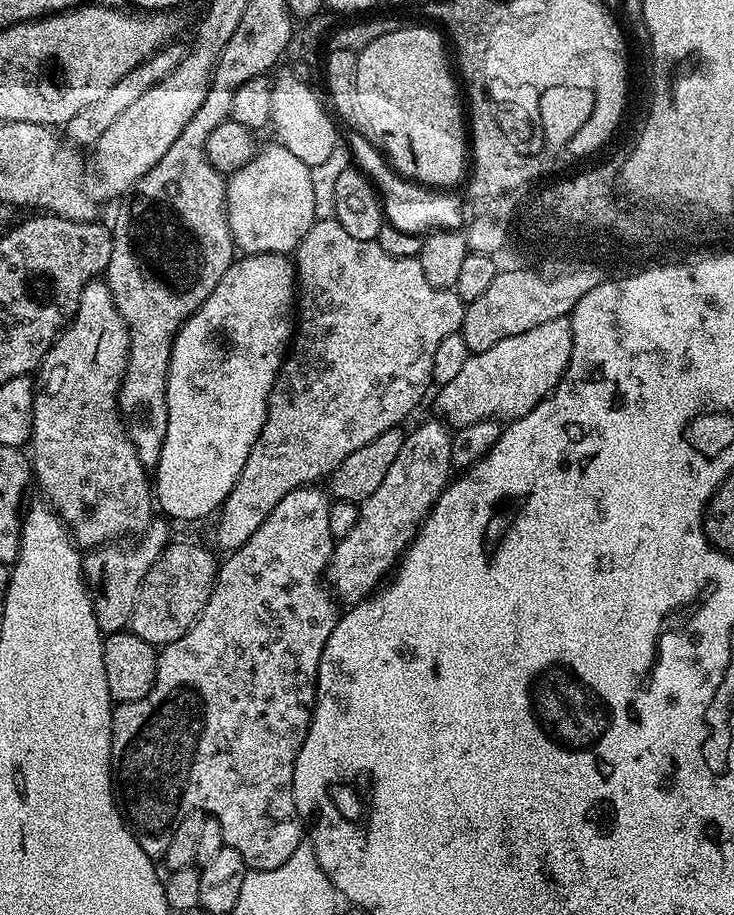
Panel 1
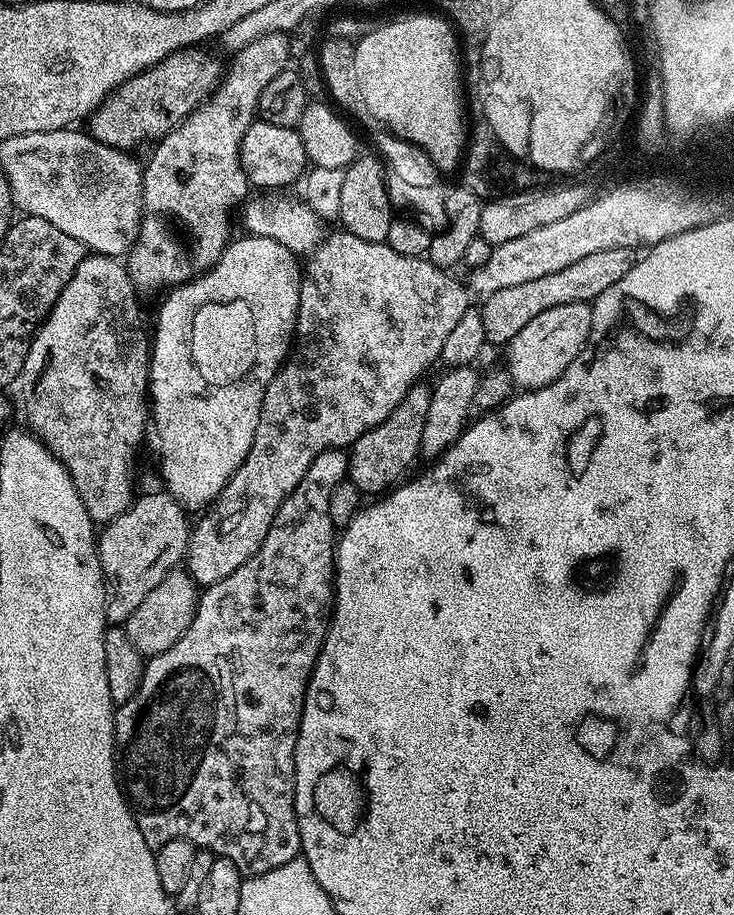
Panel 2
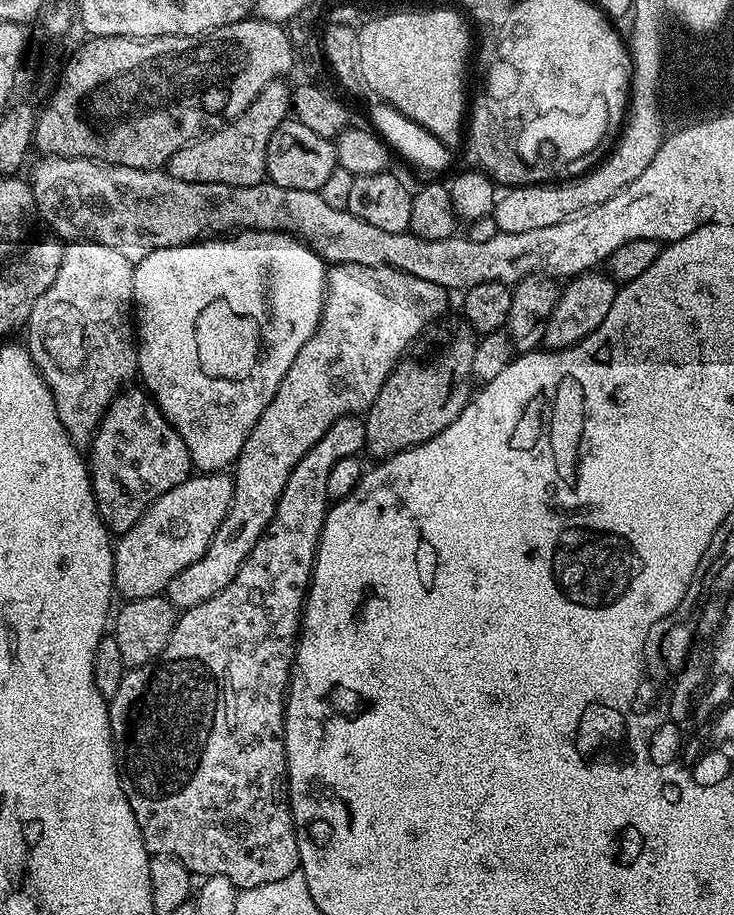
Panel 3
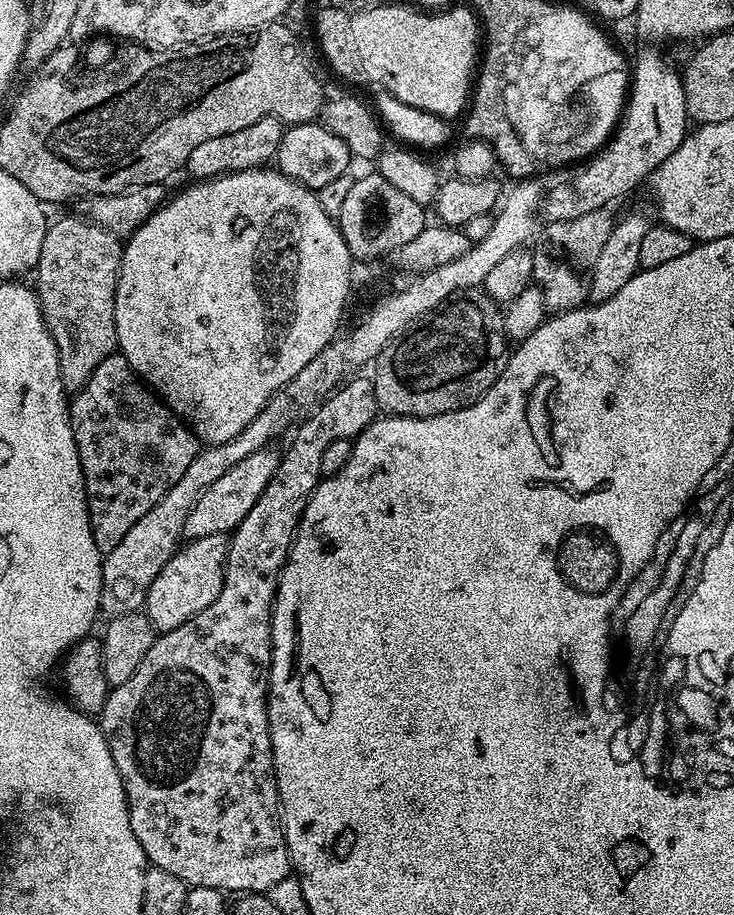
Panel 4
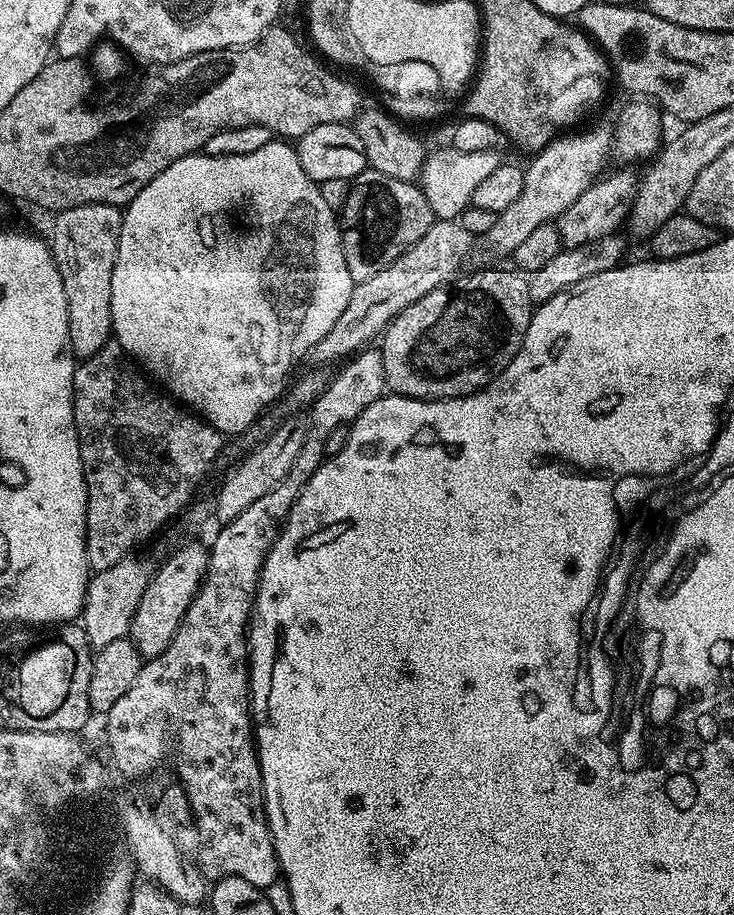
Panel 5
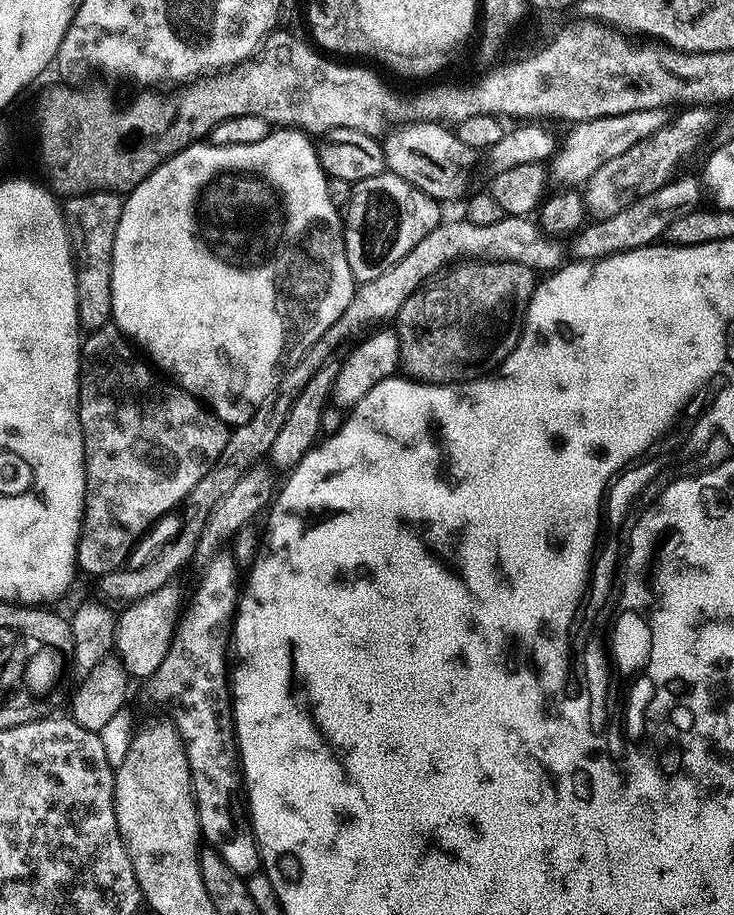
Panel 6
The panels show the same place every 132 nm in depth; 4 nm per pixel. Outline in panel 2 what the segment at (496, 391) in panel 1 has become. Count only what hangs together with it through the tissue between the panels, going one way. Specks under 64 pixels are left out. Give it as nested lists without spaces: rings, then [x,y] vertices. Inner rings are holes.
[[[566,302],[566,306],[550,306],[550,310],[542,310],[542,314],[538,314],[538,318],[532,319],[531,322],[526,322],[526,326],[522,326],[522,330],[518,330],[516,337],[509,341],[506,346],[506,351],[510,356],[510,361],[508,361],[506,367],[511,372],[513,381],[524,390],[541,388],[550,382],[554,382],[563,374],[566,366],[570,366],[570,362],[574,362],[574,358],[578,358],[578,354],[590,338],[591,329],[591,303]]]

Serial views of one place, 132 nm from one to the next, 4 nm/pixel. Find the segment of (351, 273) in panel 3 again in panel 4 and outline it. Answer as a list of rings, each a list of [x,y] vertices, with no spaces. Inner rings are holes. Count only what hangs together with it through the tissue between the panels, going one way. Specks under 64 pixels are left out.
[[[225,534],[192,540],[177,548],[170,562],[162,566],[158,578],[150,582],[143,607],[157,633],[163,634],[190,622],[190,618],[202,614],[202,610],[206,610],[206,606],[210,606],[210,602],[222,594],[224,566],[228,562],[228,541],[229,537]]]

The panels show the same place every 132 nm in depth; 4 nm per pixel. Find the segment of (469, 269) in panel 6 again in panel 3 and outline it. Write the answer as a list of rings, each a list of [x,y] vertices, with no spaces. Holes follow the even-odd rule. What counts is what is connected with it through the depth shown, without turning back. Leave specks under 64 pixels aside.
[[[441,319],[420,335],[420,339],[401,356],[394,371],[386,378],[382,390],[378,390],[378,398],[374,398],[374,402],[368,407],[364,420],[366,452],[367,455],[376,456],[372,458],[387,458],[395,452],[430,442],[430,438],[434,438],[434,434],[442,434],[442,430],[446,430],[446,426],[450,426],[450,422],[454,422],[468,404],[470,391],[468,392],[467,380],[472,376],[471,363],[474,361],[478,336],[467,320],[448,319]]]

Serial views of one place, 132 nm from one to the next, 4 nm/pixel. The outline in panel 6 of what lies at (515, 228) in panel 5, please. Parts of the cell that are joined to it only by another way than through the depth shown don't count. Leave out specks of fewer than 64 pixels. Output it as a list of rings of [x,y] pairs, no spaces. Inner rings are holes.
[[[667,107],[654,110],[630,110],[630,114],[614,114],[593,120],[573,123],[568,132],[568,149],[557,151],[550,164],[550,172],[564,186],[584,186],[592,174],[604,162],[623,154],[631,147],[638,146],[643,139],[650,138],[656,131],[669,124]]]

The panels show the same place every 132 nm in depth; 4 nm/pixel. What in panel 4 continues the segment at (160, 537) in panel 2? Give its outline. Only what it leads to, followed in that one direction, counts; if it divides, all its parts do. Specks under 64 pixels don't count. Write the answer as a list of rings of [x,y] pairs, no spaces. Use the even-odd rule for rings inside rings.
[[[265,450],[250,454],[250,458],[242,458],[238,466],[232,467],[230,474],[222,474],[214,486],[210,486],[198,498],[196,505],[190,510],[190,518],[186,518],[184,527],[185,537],[197,540],[203,536],[213,536],[214,534],[231,533],[250,514],[250,506],[258,502],[262,490],[274,478],[274,474],[280,465],[281,453],[279,451]]]

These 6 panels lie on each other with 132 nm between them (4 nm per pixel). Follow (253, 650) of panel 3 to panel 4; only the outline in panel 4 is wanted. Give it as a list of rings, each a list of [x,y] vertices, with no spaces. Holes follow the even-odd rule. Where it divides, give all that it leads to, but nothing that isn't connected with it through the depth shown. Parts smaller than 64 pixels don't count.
[[[356,374],[344,381],[335,392],[324,397],[319,404],[316,405],[311,414],[305,415],[299,421],[296,433],[292,436],[292,441],[288,444],[288,449],[283,449],[280,465],[274,474],[274,478],[270,478],[270,482],[266,486],[266,490],[262,490],[262,494],[258,498],[258,502],[254,502],[254,506],[250,506],[250,514],[246,514],[246,518],[242,518],[242,522],[231,533],[228,541],[228,562],[224,566],[224,585],[222,586],[222,594],[218,594],[218,598],[214,598],[214,602],[210,602],[210,606],[206,606],[206,610],[202,610],[202,614],[198,614],[194,618],[190,618],[190,622],[186,622],[182,626],[178,626],[174,630],[157,635],[156,641],[150,646],[150,650],[146,650],[146,658],[142,658],[142,662],[138,666],[138,670],[134,670],[134,674],[130,674],[130,678],[126,678],[126,682],[115,685],[109,691],[106,698],[106,706],[98,714],[98,723],[100,729],[104,731],[104,737],[108,739],[108,745],[112,751],[114,762],[118,766],[118,774],[122,778],[122,786],[126,790],[126,798],[128,799],[128,813],[130,814],[130,826],[134,830],[134,838],[138,838],[138,846],[142,846],[144,851],[145,861],[153,868],[161,868],[166,870],[166,874],[174,874],[174,878],[178,878],[182,883],[193,888],[216,888],[219,892],[225,894],[245,894],[245,893],[267,893],[278,882],[289,879],[290,869],[292,868],[292,860],[288,857],[288,843],[284,840],[284,830],[280,826],[280,795],[276,789],[276,774],[272,771],[272,743],[270,742],[270,726],[268,725],[268,669],[272,666],[272,605],[276,603],[276,587],[280,581],[280,571],[284,569],[288,562],[288,552],[292,549],[292,542],[296,527],[300,525],[302,514],[306,510],[306,506],[310,502],[310,498],[314,494],[314,490],[321,482],[322,470],[322,454],[326,451],[326,446],[330,446],[330,442],[338,442],[339,440],[355,440],[360,433],[366,430],[366,426],[370,426],[373,420],[377,419],[378,409],[376,406],[376,395],[374,394],[374,386],[371,379],[364,374]]]

